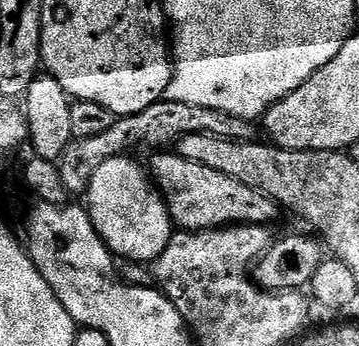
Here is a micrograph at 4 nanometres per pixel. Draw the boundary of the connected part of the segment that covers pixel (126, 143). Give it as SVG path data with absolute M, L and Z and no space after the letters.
M166 98L158 100L153 106L141 110L141 114L118 117L109 130L96 134L93 138L72 139L63 157L57 162L61 170L61 180L65 182L68 193L86 193L91 185L93 174L99 167L105 166L114 156L127 156L134 148L144 144L151 150L167 150L178 145L183 136L189 134L209 134L217 138L230 140L255 140L256 121L242 120L233 114L221 110L209 110L209 106L189 106L189 102L173 102Z

